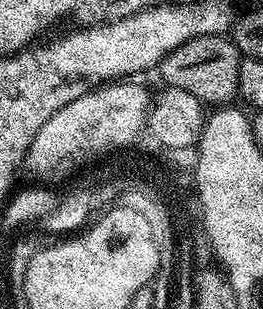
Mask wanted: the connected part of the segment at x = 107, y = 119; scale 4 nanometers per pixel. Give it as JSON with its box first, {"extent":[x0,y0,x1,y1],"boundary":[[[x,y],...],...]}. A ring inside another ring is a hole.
{"extent":[25,81,150,183],"boundary":[[[117,81],[92,89],[72,103],[66,104],[33,137],[33,143],[26,153],[25,166],[41,182],[52,183],[55,177],[72,173],[89,166],[96,153],[110,147],[130,143],[136,131],[144,127],[146,110],[150,109],[149,88],[137,81]]]}

